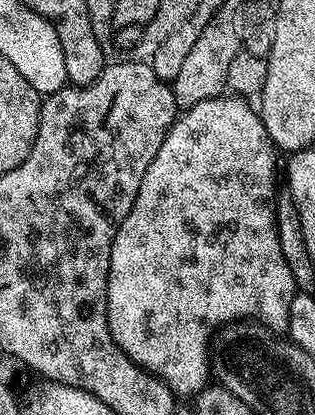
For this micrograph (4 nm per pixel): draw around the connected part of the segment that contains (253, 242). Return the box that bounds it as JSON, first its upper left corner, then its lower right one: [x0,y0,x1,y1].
[108,97,298,397]

